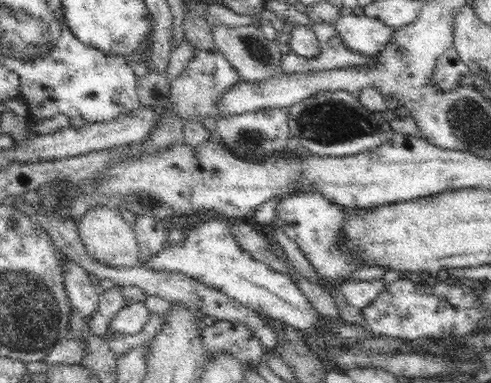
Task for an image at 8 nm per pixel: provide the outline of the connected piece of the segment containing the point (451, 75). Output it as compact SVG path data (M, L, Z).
M449 49L445 56L436 62L430 81L434 87L439 87L442 93L451 93L455 89L459 77L469 73L468 66L459 60L455 49Z

